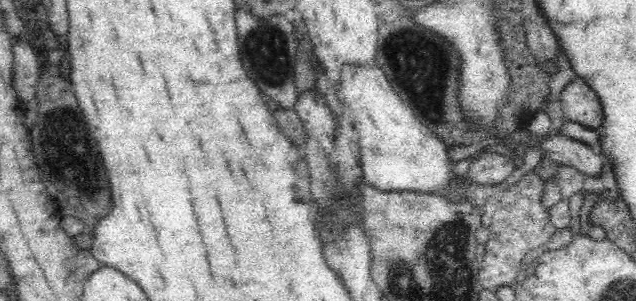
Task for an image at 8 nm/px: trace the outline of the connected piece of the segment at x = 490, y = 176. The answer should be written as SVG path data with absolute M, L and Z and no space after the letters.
M483 152L470 165L467 175L479 185L497 185L516 169L515 162L505 155Z

